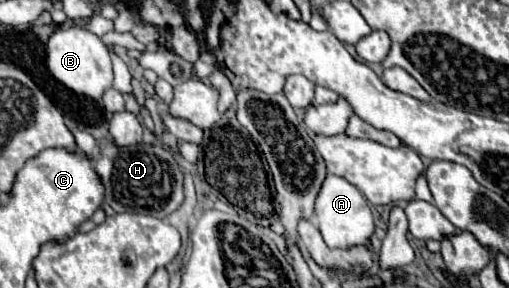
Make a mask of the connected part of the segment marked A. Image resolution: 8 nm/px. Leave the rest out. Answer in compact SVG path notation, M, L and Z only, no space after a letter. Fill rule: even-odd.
M327 174L327 178L323 180L323 186L315 200L315 214L311 222L321 230L323 240L329 248L351 248L357 244L367 244L375 232L373 214L363 194L357 190L355 184L335 174Z

